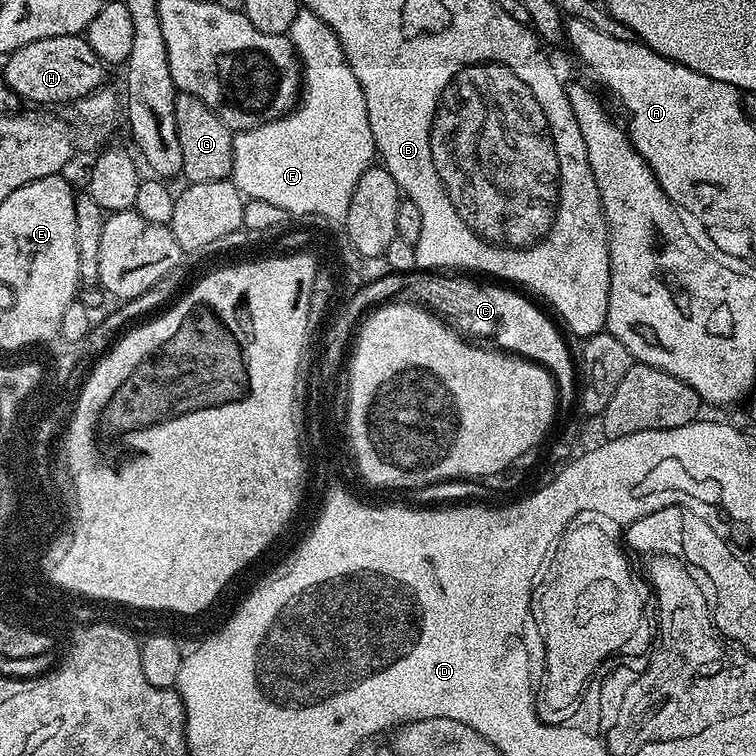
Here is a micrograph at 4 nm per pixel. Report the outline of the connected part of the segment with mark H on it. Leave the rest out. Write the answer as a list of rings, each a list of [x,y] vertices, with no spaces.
[[[83,35],[59,36],[58,38],[42,38],[38,42],[30,42],[18,51],[11,53],[4,64],[2,79],[14,90],[14,94],[21,101],[29,100],[32,104],[68,104],[80,100],[105,87],[104,72],[106,65],[94,50],[90,50],[90,42]]]

